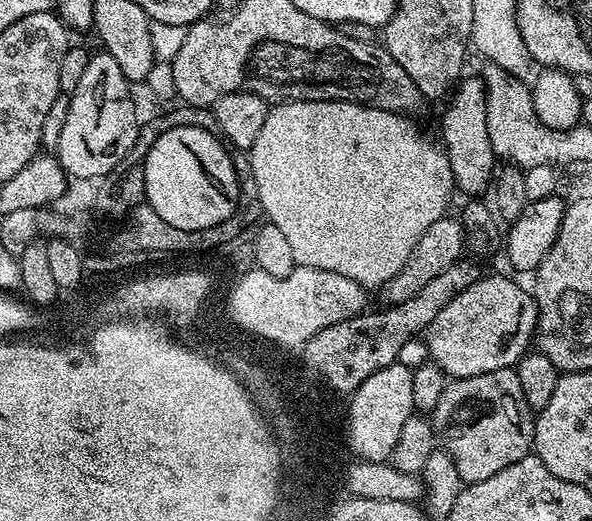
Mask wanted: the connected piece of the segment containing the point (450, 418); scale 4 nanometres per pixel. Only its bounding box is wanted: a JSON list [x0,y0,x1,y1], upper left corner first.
[429,367,536,484]

